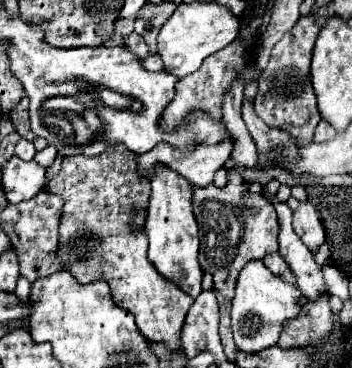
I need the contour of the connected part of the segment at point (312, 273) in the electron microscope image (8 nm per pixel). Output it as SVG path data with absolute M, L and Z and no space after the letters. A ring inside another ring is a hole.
M271 198L275 210L277 210L277 218L281 222L279 228L279 252L285 258L285 262L289 262L295 278L297 278L297 286L301 288L301 292L309 298L309 300L317 300L321 296L331 296L329 288L325 284L321 266L313 260L313 254L309 252L309 248L301 242L301 238L297 238L297 234L293 234L291 228L291 210L287 204L279 204L275 198Z

